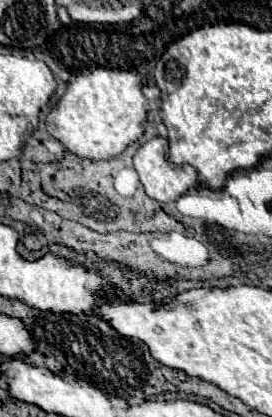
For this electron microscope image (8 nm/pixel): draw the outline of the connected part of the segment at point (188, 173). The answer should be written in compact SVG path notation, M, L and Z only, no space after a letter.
M154 137L136 151L134 169L138 171L146 195L156 201L176 201L198 185L194 167L174 165L168 159L168 141L164 137Z

